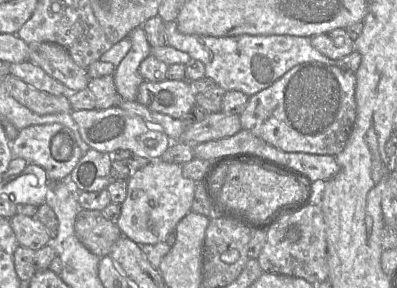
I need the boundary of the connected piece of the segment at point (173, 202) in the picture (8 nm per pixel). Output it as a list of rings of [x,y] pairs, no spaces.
[[[152,160],[145,167],[133,171],[127,179],[127,196],[116,221],[122,235],[138,245],[166,241],[178,222],[191,211],[196,182],[184,177],[182,166],[162,160]]]

